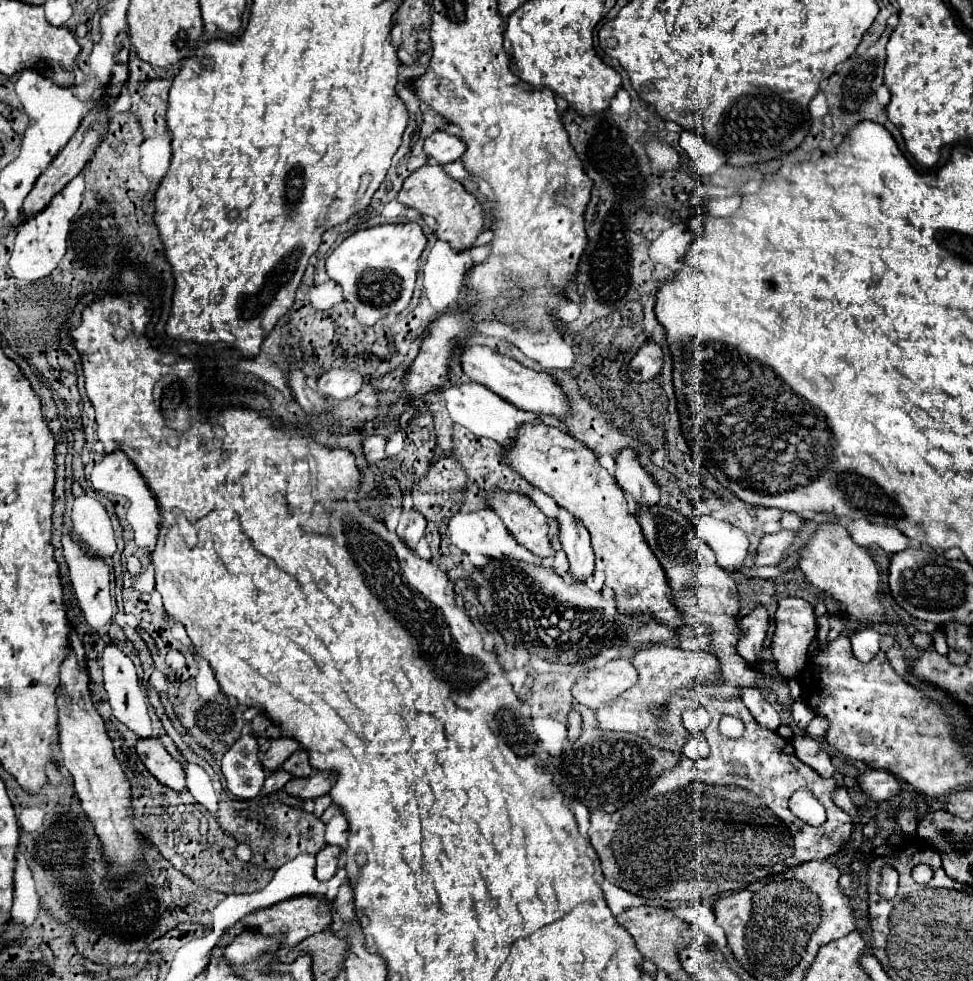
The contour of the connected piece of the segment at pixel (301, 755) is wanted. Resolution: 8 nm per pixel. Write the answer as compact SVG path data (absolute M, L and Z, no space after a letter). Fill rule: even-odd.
M295 751L285 763L283 771L287 771L291 777L311 777L313 769L309 765L309 755L307 751Z

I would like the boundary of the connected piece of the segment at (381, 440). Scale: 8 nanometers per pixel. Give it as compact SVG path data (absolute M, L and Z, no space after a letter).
M371 435L371 437L365 439L363 451L365 451L367 462L373 464L379 460L389 459L387 453L385 453L385 443L387 443L387 439L385 437L377 437L377 435Z

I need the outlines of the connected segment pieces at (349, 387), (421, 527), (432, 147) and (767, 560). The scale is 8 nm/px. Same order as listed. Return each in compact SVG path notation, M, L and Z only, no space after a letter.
M331 369L319 377L317 389L323 395L335 399L347 399L355 395L363 385L363 375L357 369Z
M417 509L401 513L397 533L399 537L403 537L403 541L407 541L407 545L411 545L411 549L417 547L419 539L423 537L423 531L425 531L425 517Z
M435 131L425 141L425 153L437 159L439 163L453 163L465 153L465 143L455 135L449 135L445 131Z
M779 531L773 535L763 535L757 551L755 565L777 565L785 557L785 549L793 543L793 531Z

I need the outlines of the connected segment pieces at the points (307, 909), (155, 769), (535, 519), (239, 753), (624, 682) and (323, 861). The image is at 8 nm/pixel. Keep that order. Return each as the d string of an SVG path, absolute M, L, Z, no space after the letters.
M295 897L291 901L281 901L279 905L271 905L271 909L261 909L259 913L251 913L247 917L243 917L241 921L237 921L231 929L227 929L227 933L223 935L223 939L217 943L217 949L215 949L215 959L223 961L223 949L229 945L231 937L243 933L243 929L255 929L257 933L261 935L275 935L275 933L281 933L283 935L283 945L281 947L295 947L299 945L303 939L311 937L313 933L319 933L319 931L325 931L329 925L331 925L331 911L333 911L333 905L327 905L327 903L317 903L315 897Z
M139 739L135 749L137 749L141 763L161 785L165 785L173 791L185 789L185 771L181 767L181 763L177 763L165 751L165 747L159 743L159 739Z
M497 491L489 499L491 509L501 517L509 533L531 553L545 559L553 555L549 537L547 537L547 517L545 513L525 495Z
M251 733L235 741L235 745L223 755L221 771L231 795L239 799L253 799L259 795L265 773L259 765L259 745Z
M613 659L605 663L601 669L591 669L589 673L581 675L571 693L573 697L591 709L599 705L609 705L619 697L619 693L627 691L637 681L637 671L627 659Z
M327 845L325 849L319 851L317 865L315 865L315 877L319 881L329 881L335 875L337 863L339 863L339 855L341 855L341 849L339 847L331 847L331 845Z

